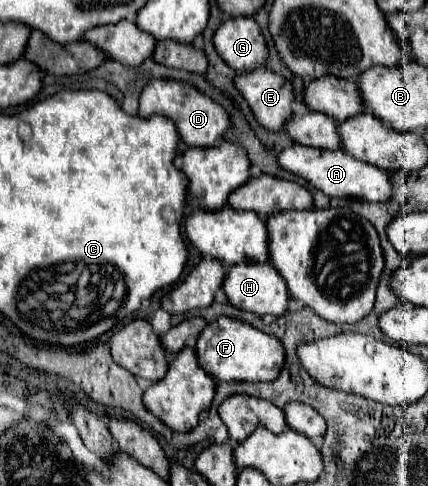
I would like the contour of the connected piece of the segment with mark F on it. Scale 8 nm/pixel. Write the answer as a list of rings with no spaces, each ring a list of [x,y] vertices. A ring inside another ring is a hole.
[[[220,317],[206,325],[196,341],[198,365],[210,375],[218,385],[232,381],[274,381],[284,365],[284,349],[276,337],[270,337],[248,323]]]

